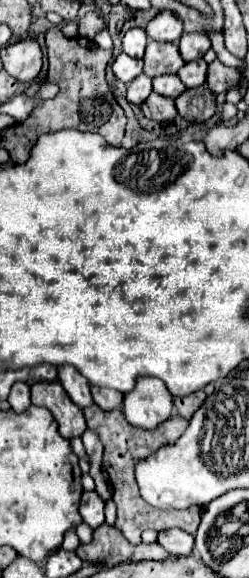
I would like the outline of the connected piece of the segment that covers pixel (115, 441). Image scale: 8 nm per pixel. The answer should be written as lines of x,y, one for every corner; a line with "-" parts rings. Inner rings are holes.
96,404
84,408
84,418
86,418
88,428
98,432
98,436
100,436
100,440
104,444
102,464
106,468
106,474
108,474
110,482
112,482
112,490
114,490
112,498
114,498
114,502
118,506
116,526
122,530
126,540
132,542
132,544
140,544
140,534
146,528
152,528
152,530
158,530
158,532
160,530
170,530
170,528
180,528
180,530
194,536
194,532
198,530
202,508
158,510
158,508
146,504
146,500
142,500
142,496
138,492
138,486
136,486
136,478
134,478
136,462
142,460
144,456
154,454
158,448
162,448
166,444
174,444
174,440
178,440
178,436
182,436
182,432
188,428
188,420
182,418
182,416
172,416
170,420
158,424
158,428
154,428
154,430
142,430
142,428
136,428
136,426
128,424
120,408
106,412
106,410
98,408

